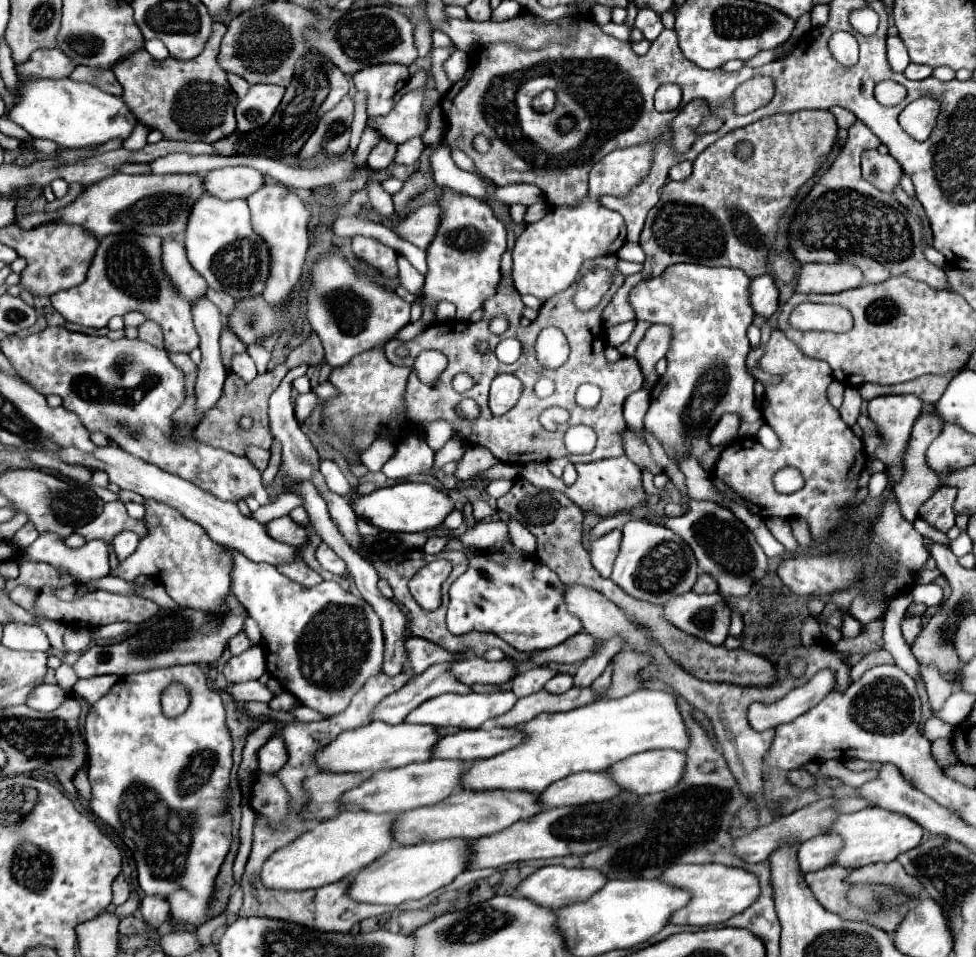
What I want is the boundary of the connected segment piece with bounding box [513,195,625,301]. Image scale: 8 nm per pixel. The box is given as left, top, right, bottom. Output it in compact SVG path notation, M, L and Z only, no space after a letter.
M589 195L577 207L555 207L541 221L531 223L517 237L513 247L513 283L521 295L535 295L541 301L565 291L581 269L583 261L609 255L611 243L621 235L625 221L619 213L601 207Z

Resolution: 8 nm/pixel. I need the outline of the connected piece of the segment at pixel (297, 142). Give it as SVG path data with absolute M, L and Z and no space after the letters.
M307 53L295 65L295 79L285 91L283 101L279 103L275 115L265 127L255 131L233 131L231 135L211 143L217 155L231 157L231 155L265 155L265 157L293 157L301 151L303 143L315 131L323 113L331 111L349 91L347 77L321 53Z

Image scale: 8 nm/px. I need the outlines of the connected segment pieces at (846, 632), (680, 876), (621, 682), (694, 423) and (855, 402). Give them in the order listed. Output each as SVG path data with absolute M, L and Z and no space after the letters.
M843 612L843 625L841 634L843 638L856 637L861 631L861 624L853 618L848 612Z
M717 863L709 865L675 865L663 871L659 881L679 887L691 895L689 905L683 909L675 911L669 917L669 923L673 925L693 925L693 927L705 927L705 925L715 925L723 923L729 917L745 911L757 897L759 897L759 883L757 877L743 871L743 869L733 869L733 867L723 867Z
M621 649L613 659L613 687L607 697L625 697L639 689L639 681L635 679L635 671L649 663L647 655L639 655L629 649Z
M679 263L679 265L671 265L665 269L663 275L659 277L653 277L653 279L645 279L641 281L637 287L631 289L631 305L635 311L635 321L649 321L653 325L669 325L673 335L671 335L671 345L669 345L669 351L665 355L667 359L667 373L660 377L657 381L657 387L653 389L651 393L651 407L645 415L645 427L649 427L649 431L661 441L661 445L665 447L667 455L671 459L679 457L679 455L693 455L695 459L699 459L707 449L709 449L709 443L707 443L707 431L711 431L711 427L719 421L719 417L723 413L735 413L741 417L741 427L739 427L739 435L741 437L755 437L757 429L763 425L763 415L761 411L755 407L755 395L753 395L753 385L755 385L755 379L753 375L747 371L745 367L745 357L749 353L749 339L747 339L747 327L751 325L753 321L753 311L751 311L751 305L749 305L749 277L741 271L741 269L731 269L731 267L705 267L705 265L691 265L691 263Z
M855 387L845 389L845 399L843 399L843 405L841 405L839 411L841 411L841 419L845 419L845 423L849 427L855 425L859 413L861 413L861 401L863 399L861 399L861 395L859 395L859 391Z

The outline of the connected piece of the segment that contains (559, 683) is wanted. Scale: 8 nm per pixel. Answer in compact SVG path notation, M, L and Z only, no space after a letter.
M559 673L559 675L555 675L551 681L545 683L545 689L547 689L549 693L553 693L553 695L565 693L565 691L569 691L571 687L573 687L573 677L567 675L567 673Z

